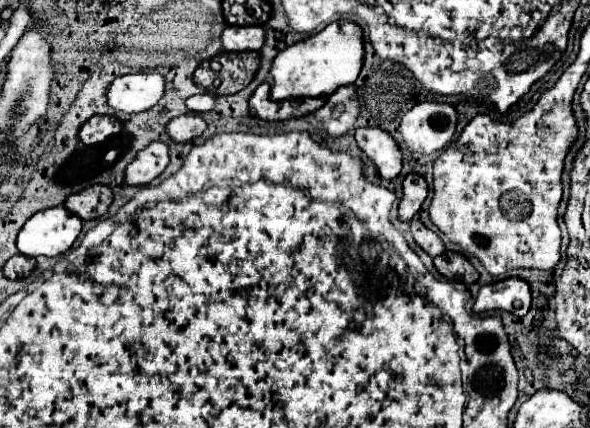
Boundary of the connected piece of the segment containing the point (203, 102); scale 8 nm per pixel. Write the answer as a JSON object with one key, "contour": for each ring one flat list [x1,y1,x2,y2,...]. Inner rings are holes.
{"contour":[[213,93,193,95,193,97,189,97,189,101,187,101,189,109,191,109,191,111,195,111,195,113,205,113,205,111,211,111,211,109,215,107,215,103,217,103,217,97,215,97]]}

